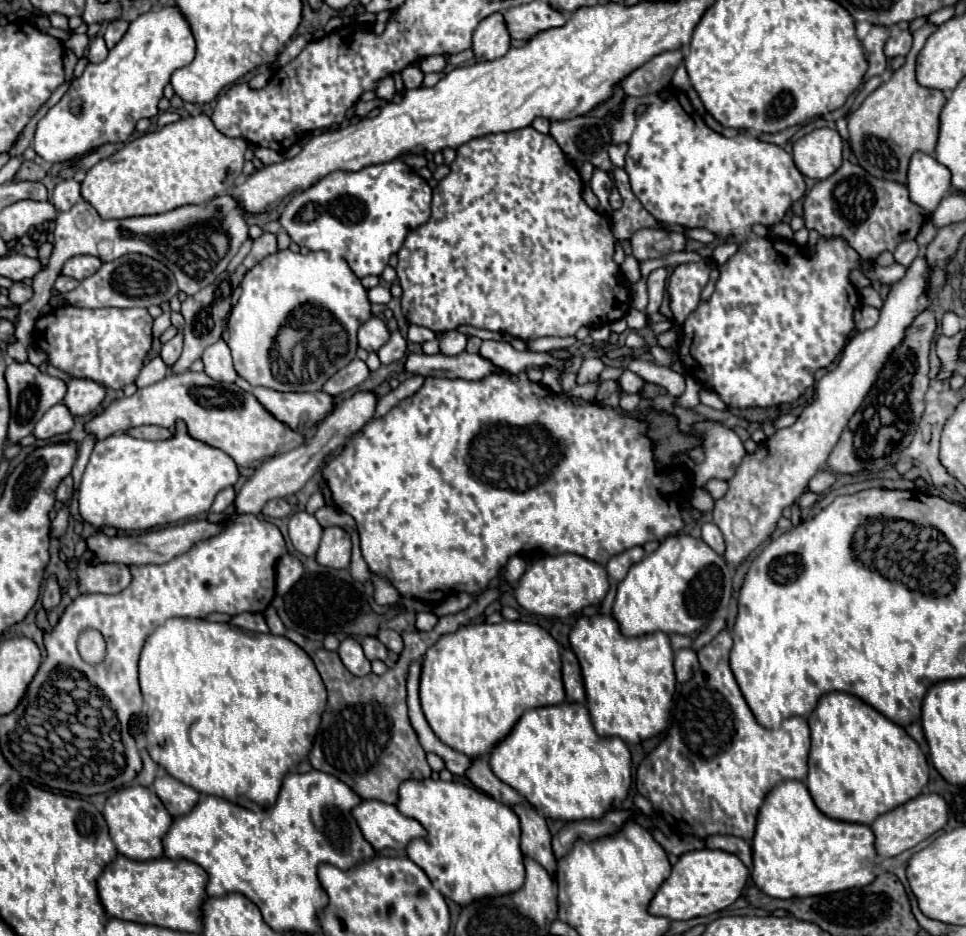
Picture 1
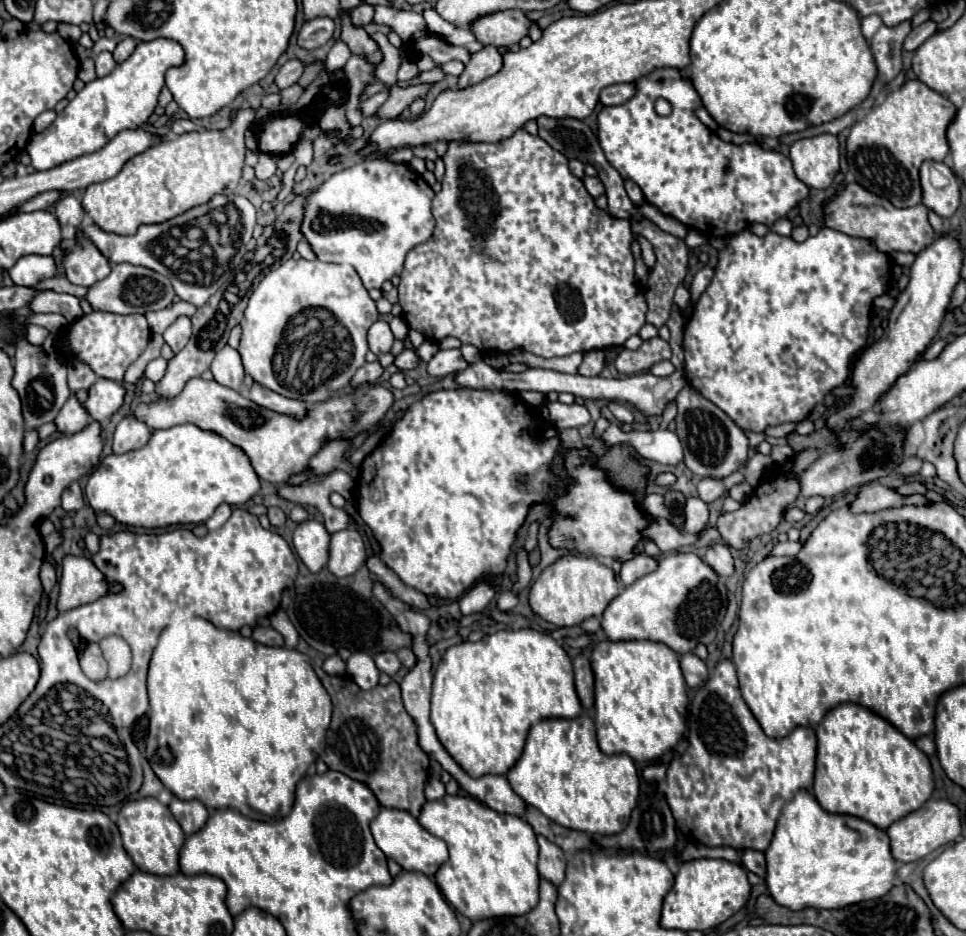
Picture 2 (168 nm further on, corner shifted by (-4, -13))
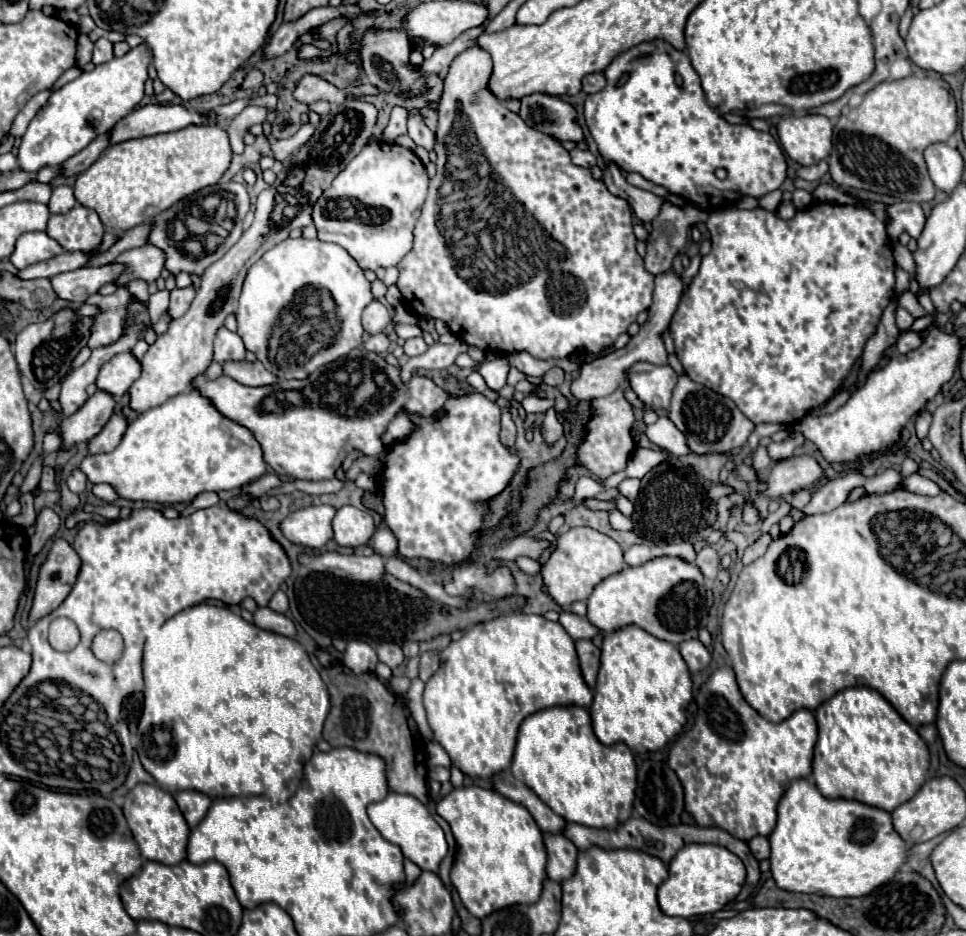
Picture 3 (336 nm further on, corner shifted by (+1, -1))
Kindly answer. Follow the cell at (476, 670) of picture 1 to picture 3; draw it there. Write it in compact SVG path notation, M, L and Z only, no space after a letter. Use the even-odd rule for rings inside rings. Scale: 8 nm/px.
M510 613L510 615L502 615L478 625L472 625L470 629L464 631L462 639L452 641L446 649L442 649L440 653L440 669L426 681L426 689L424 689L424 707L428 709L428 725L434 731L434 739L446 749L446 753L450 755L452 763L466 775L470 777L490 777L502 769L510 767L512 761L512 753L514 753L514 745L516 745L516 735L518 735L518 727L522 723L522 717L528 717L530 713L536 713L540 709L546 707L554 707L554 705L580 705L580 707L588 707L592 703L592 691L588 689L588 685L584 683L582 675L580 675L580 667L578 667L578 659L576 659L576 649L574 649L574 641L570 639L570 635L562 629L560 623L552 623L540 615L526 615L526 613Z

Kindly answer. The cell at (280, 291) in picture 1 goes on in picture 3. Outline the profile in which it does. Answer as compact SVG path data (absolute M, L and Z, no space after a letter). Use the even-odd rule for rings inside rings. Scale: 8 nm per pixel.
M288 237L284 243L278 243L264 253L248 269L236 311L238 335L242 337L246 349L252 351L278 379L306 379L318 367L334 363L362 345L364 329L360 315L372 299L374 297L364 271L340 245L324 243L320 239L308 241L304 237Z

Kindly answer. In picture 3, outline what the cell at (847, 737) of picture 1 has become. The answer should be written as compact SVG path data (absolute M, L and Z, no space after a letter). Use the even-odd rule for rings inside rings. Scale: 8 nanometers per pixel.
M850 687L836 693L816 709L816 723L818 741L814 747L812 777L824 797L854 799L892 813L898 805L912 799L912 795L916 795L916 791L924 785L930 761L928 747L878 691L868 687Z

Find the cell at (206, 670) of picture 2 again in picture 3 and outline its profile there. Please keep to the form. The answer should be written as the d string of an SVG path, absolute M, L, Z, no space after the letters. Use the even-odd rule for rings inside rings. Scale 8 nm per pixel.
M194 605L188 607L174 617L170 617L160 631L146 641L146 647L143 651L143 679L146 683L144 689L144 711L142 719L138 725L138 755L144 765L144 769L158 781L158 785L164 791L176 793L184 789L194 789L200 791L208 797L240 797L240 795L264 795L270 801L284 803L288 801L294 791L300 785L302 779L302 769L304 763L310 759L312 749L316 741L322 735L322 725L328 713L328 691L324 681L320 679L316 667L312 665L308 653L300 647L298 641L276 635L272 631L264 631L256 627L254 623L246 623L238 613L232 613L230 609L222 609L218 605Z

